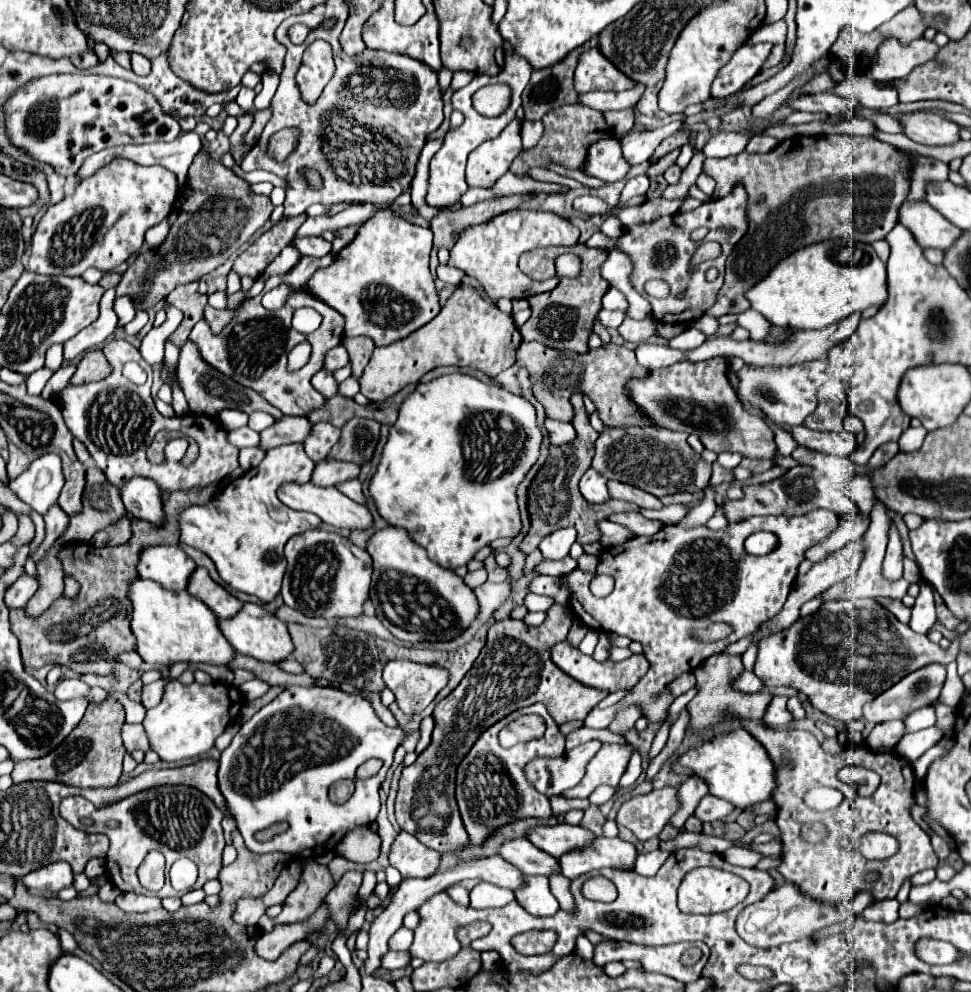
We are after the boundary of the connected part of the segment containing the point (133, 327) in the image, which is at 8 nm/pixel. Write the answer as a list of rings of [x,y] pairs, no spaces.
[[[137,310],[135,318],[125,326],[125,332],[127,334],[137,334],[145,324],[147,324],[147,312],[145,310]]]

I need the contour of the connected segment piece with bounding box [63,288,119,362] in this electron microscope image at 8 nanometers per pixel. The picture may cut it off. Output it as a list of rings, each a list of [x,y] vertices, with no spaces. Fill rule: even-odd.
[[[107,290],[101,298],[101,314],[99,318],[89,324],[87,328],[83,328],[77,336],[73,336],[71,340],[67,340],[63,344],[63,362],[71,362],[77,354],[105,342],[117,328],[119,318],[113,310],[113,302],[115,302],[115,290]]]

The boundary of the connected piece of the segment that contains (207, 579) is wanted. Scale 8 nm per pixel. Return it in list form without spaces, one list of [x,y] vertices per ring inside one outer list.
[[[197,568],[195,576],[191,576],[191,582],[187,586],[187,592],[199,600],[203,600],[221,620],[233,618],[241,608],[243,602],[235,596],[231,596],[223,586],[219,586],[205,568]]]

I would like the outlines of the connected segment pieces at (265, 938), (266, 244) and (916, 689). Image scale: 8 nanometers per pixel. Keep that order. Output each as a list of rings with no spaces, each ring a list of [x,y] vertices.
[[[321,906],[319,914],[315,914],[315,918],[309,918],[307,922],[273,928],[271,932],[261,934],[261,938],[255,942],[255,954],[265,960],[277,960],[291,944],[307,938],[309,930],[319,932],[327,920],[329,920],[327,910],[325,910],[325,906]]]
[[[299,214],[297,218],[281,220],[279,224],[269,228],[251,246],[247,246],[245,252],[235,258],[233,272],[237,272],[241,278],[249,276],[251,280],[257,280],[265,272],[265,268],[275,260],[275,256],[293,240],[295,232],[305,220],[307,214]]]
[[[929,664],[929,666],[923,666],[923,668],[907,674],[905,678],[901,678],[899,684],[891,686],[889,690],[879,694],[875,700],[871,700],[863,708],[863,720],[871,722],[871,724],[881,724],[887,720],[905,720],[911,712],[915,712],[923,706],[935,704],[941,694],[941,688],[945,684],[945,674],[947,674],[947,670],[941,664]]]

